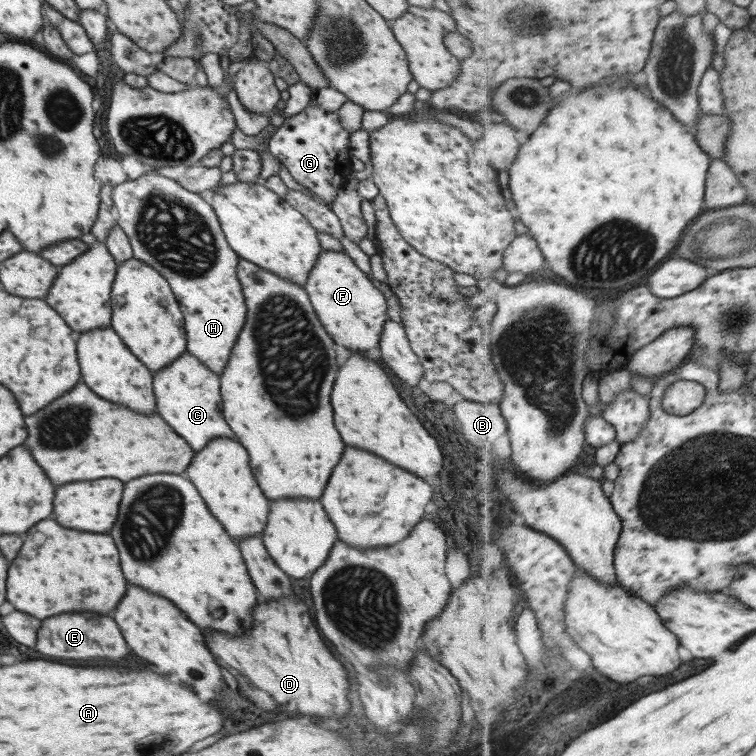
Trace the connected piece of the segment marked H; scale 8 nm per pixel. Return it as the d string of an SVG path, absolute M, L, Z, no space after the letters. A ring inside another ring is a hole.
M148 170L137 179L127 179L115 185L111 189L110 197L117 210L116 224L128 238L132 258L157 270L168 282L176 298L182 312L186 352L195 356L203 366L207 366L209 372L219 376L229 360L229 352L244 324L247 309L241 285L235 274L239 258L227 244L213 209L203 201L199 193L185 190L175 180L157 174L153 170ZM181 246L187 250L181 252L179 250Z

